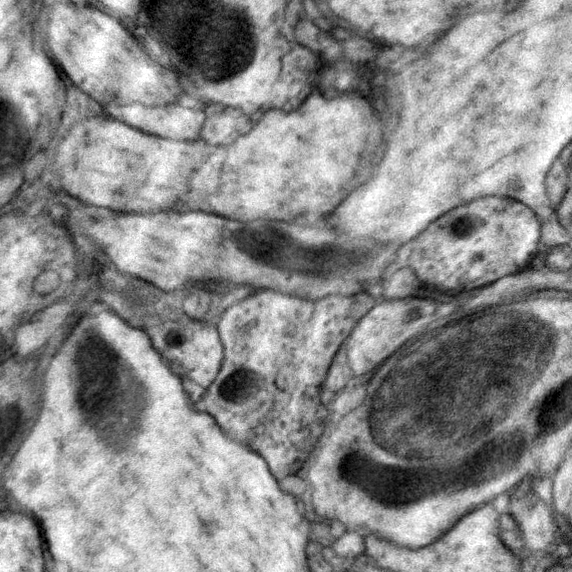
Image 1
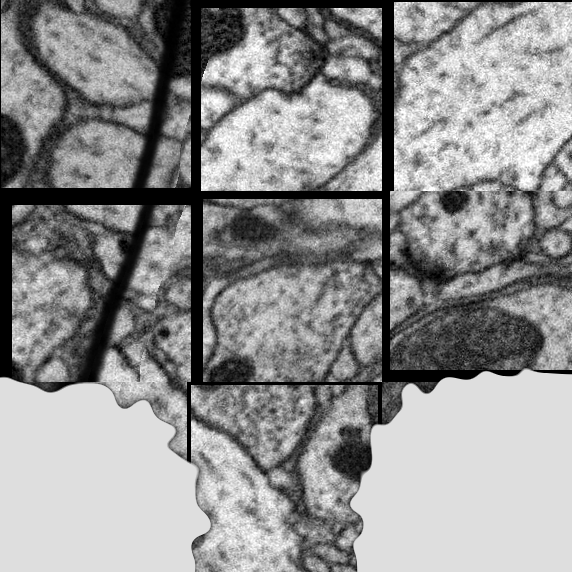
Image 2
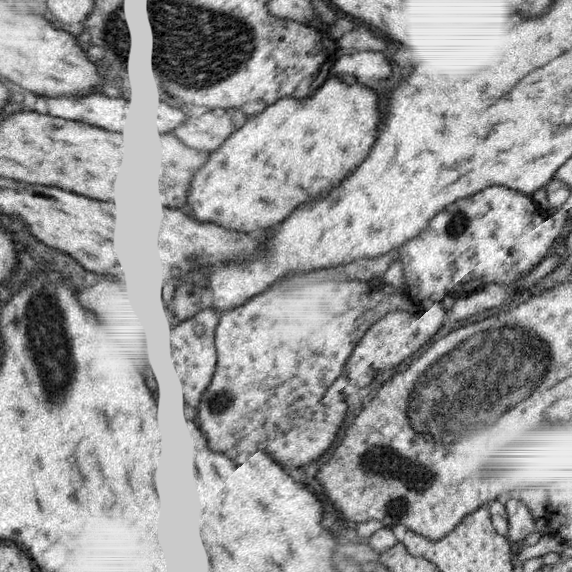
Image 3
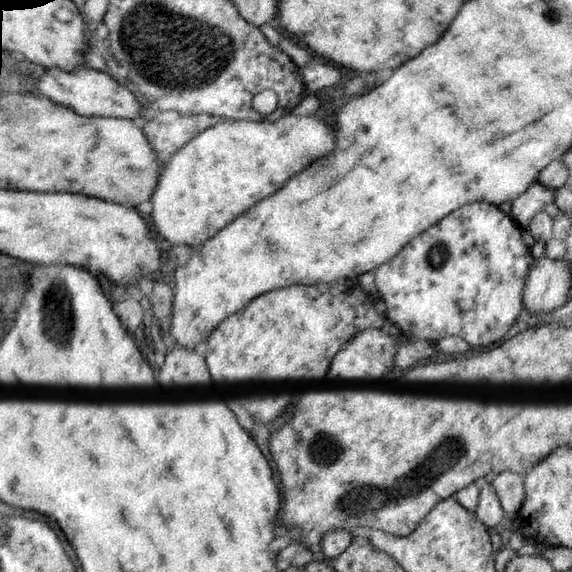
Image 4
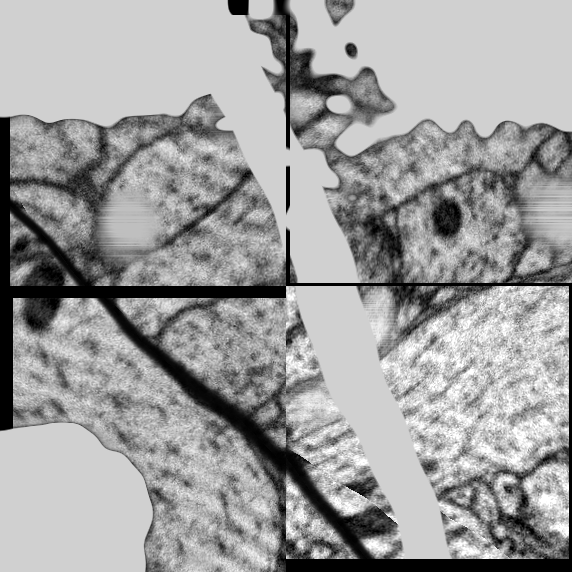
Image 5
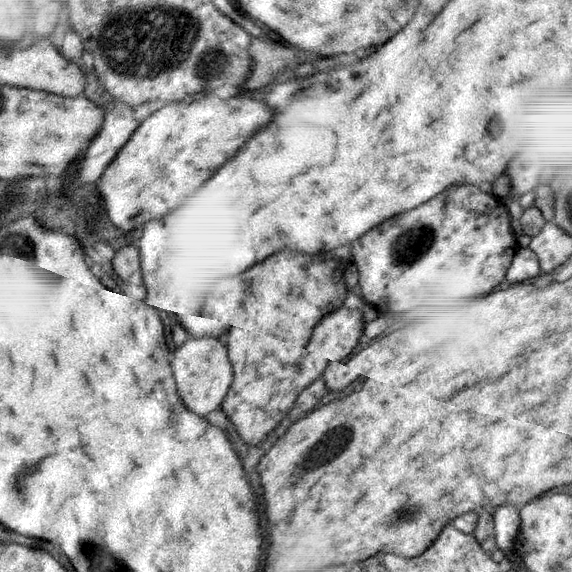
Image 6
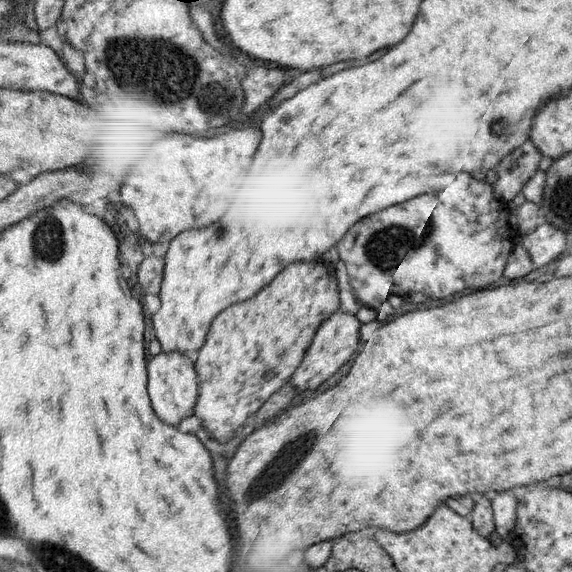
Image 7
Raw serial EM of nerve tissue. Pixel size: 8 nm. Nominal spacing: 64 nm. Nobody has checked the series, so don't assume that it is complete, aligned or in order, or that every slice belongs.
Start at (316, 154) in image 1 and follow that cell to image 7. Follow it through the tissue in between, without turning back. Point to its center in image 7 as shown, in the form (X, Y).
(189, 180)

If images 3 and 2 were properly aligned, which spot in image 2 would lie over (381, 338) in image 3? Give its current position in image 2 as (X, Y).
(374, 316)

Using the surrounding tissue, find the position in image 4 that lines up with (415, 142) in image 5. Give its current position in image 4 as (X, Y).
(393, 195)

